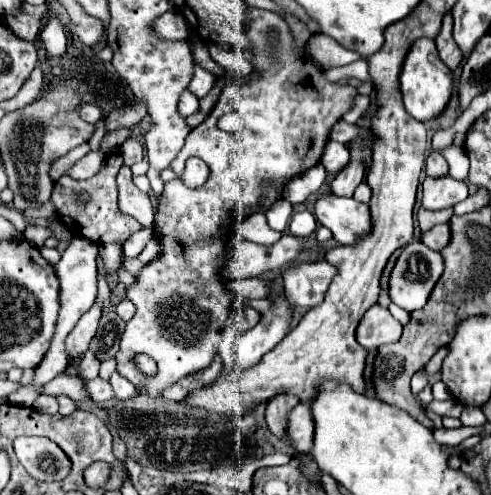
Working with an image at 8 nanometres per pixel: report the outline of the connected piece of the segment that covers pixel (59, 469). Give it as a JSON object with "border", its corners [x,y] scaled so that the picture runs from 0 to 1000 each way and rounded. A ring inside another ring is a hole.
{"border":[[[35,883],[31,915],[71,968],[141,960],[145,931],[128,907],[96,883]]]}

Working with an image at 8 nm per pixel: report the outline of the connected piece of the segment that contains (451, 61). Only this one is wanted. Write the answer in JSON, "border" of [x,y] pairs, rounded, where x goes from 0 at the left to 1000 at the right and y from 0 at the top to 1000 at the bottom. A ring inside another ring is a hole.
{"border":[[[910,22],[902,34],[898,67],[886,75],[886,87],[890,87],[890,103],[894,103],[898,123],[914,139],[931,139],[939,131],[939,103],[935,103],[931,87],[923,83],[919,63],[923,63],[923,34],[919,34],[919,22]]]}

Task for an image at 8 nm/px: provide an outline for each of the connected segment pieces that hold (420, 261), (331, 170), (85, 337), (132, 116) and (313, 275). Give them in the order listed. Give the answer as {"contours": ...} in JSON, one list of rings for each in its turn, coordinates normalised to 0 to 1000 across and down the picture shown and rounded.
{"contours":[[[[857,487],[833,491],[829,499],[821,499],[804,543],[796,552],[796,568],[792,568],[792,596],[796,608],[809,612],[813,620],[821,620],[825,628],[845,628],[857,624],[870,612],[870,600],[878,592],[878,584],[886,580],[890,564],[902,552],[902,519],[890,507],[878,507],[874,499],[866,499]]],[[[670,285],[666,297],[662,297],[662,309],[658,309],[654,329],[662,333],[666,349],[670,349],[674,358],[682,358],[682,354],[711,329],[711,305],[707,305],[707,293],[686,289],[686,285]]],[[[193,612],[157,648],[157,657],[149,661],[149,669],[136,677],[136,685],[132,685],[132,713],[136,713],[141,729],[153,725],[153,721],[165,721],[181,705],[181,693],[193,681],[193,669],[198,669],[202,640],[206,640],[206,612]]],[[[279,208],[271,216],[246,216],[238,224],[226,224],[218,236],[214,236],[214,253],[218,253],[218,269],[226,265],[238,265],[238,261],[251,261],[251,257],[267,257],[275,248],[283,248],[291,236],[295,236],[299,220],[295,212]]],[[[658,523],[642,531],[613,531],[601,543],[580,547],[576,572],[580,572],[585,608],[601,624],[617,624],[617,628],[650,620],[658,612],[662,588],[670,584],[682,547],[686,543]]]]}

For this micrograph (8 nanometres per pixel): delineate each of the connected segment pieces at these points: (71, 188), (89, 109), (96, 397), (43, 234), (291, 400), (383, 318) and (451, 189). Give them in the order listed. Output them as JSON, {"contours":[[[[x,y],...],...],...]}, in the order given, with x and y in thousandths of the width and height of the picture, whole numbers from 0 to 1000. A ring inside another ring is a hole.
{"contours":[[[[226,309],[218,313],[206,345],[185,358],[185,362],[173,362],[173,366],[153,366],[145,362],[141,354],[128,354],[116,370],[112,370],[112,382],[108,382],[108,394],[104,394],[104,410],[112,414],[116,422],[116,434],[120,442],[141,459],[141,463],[153,463],[153,471],[161,475],[177,475],[177,483],[185,487],[214,487],[214,471],[222,471],[226,463],[226,491],[238,487],[238,491],[251,491],[255,483],[263,483],[275,467],[287,463],[287,451],[279,442],[271,442],[267,434],[255,434],[242,426],[242,414],[238,414],[238,345],[242,337],[251,333],[251,317],[246,309]],[[157,386],[177,386],[185,394],[185,406],[177,414],[165,414],[153,406],[153,390]]],[[[165,208],[165,212],[157,216],[157,232],[161,232],[169,244],[198,244],[198,240],[206,236],[206,224],[202,224],[202,216],[193,216],[193,212],[185,212],[185,208]]],[[[198,762],[198,766],[177,774],[177,794],[181,794],[185,810],[193,810],[193,814],[214,814],[214,810],[230,806],[226,778],[218,770],[210,770],[206,762]]],[[[55,455],[55,463],[47,467],[47,479],[71,495],[88,495],[88,487],[96,479],[104,479],[104,467],[96,459],[79,459],[79,455]]],[[[560,798],[544,814],[540,851],[544,851],[548,871],[560,883],[568,883],[568,887],[580,883],[580,842],[585,842],[585,830],[597,826],[605,814],[609,814],[609,806],[601,806],[601,798]]],[[[764,612],[747,624],[727,661],[727,689],[743,705],[768,705],[772,697],[813,689],[817,665],[821,657],[792,632],[792,624]]],[[[919,354],[906,358],[866,358],[862,366],[862,418],[866,422],[906,422],[951,398],[951,370],[931,366]]]]}

